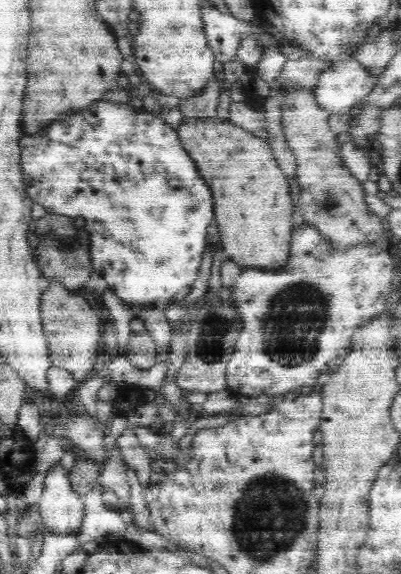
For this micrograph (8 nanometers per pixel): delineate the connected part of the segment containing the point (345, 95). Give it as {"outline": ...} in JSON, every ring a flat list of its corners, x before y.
{"outline":[[349,57,322,71,313,95,317,103,330,113,347,110,371,95,382,78,382,72,373,72,367,64]]}

